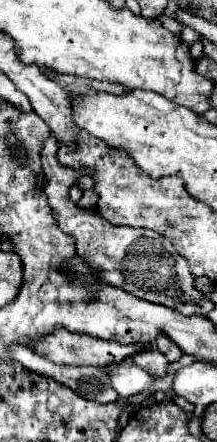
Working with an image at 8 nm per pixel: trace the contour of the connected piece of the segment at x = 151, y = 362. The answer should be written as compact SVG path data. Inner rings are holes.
M149 348L145 352L139 352L133 356L133 362L137 362L137 366L141 366L143 370L149 370L149 374L153 374L155 378L165 374L165 368L169 364L169 360L165 358L165 354L161 354L155 348Z

